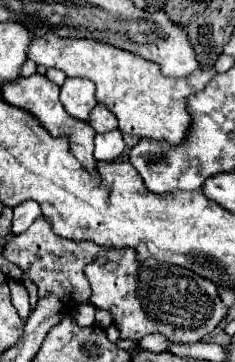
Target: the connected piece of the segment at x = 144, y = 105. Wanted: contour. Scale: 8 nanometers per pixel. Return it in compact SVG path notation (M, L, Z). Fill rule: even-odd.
M57 34L33 36L27 58L47 68L59 68L71 78L79 76L91 80L97 88L97 104L103 104L117 116L121 132L135 134L139 138L149 136L167 140L171 144L179 144L189 128L191 116L187 112L187 96L205 88L205 84L215 74L215 70L195 70L185 78L167 78L161 76L157 64L147 62L137 54L91 38L61 38Z

